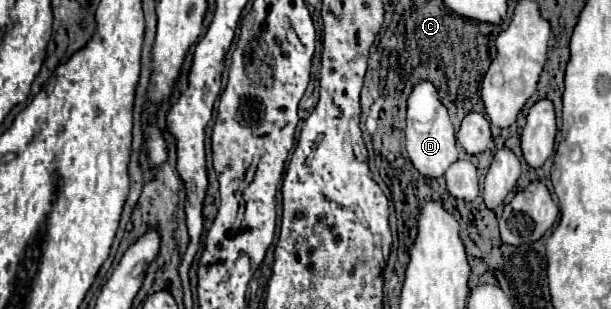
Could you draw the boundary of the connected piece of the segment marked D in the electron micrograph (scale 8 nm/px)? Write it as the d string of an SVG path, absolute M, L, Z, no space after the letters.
M418 81L408 95L408 117L406 117L406 151L412 165L424 177L442 177L446 169L458 159L454 143L454 127L450 123L446 107L440 103L436 87L430 81Z

